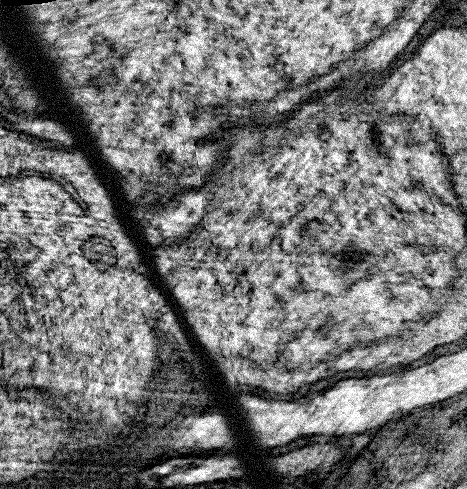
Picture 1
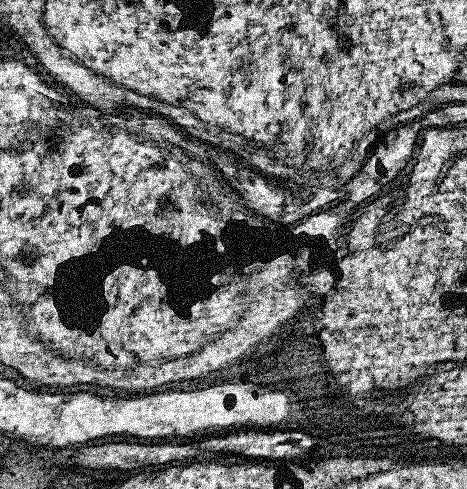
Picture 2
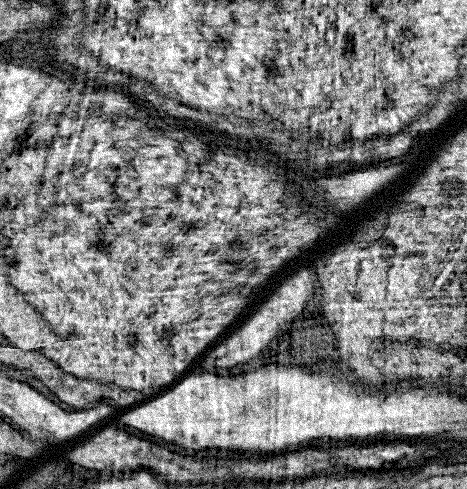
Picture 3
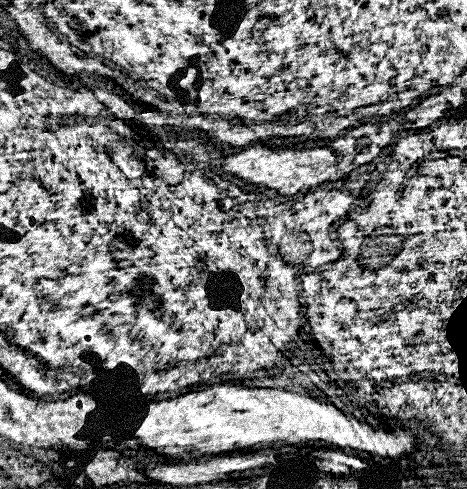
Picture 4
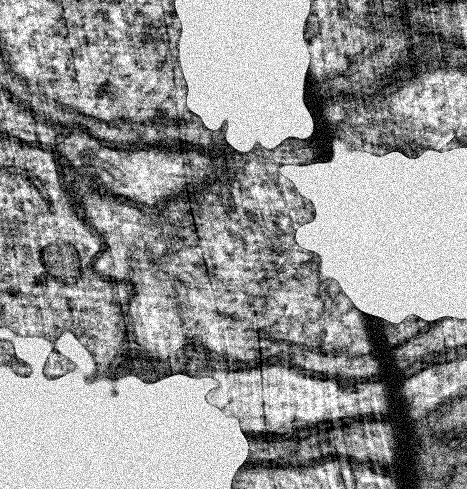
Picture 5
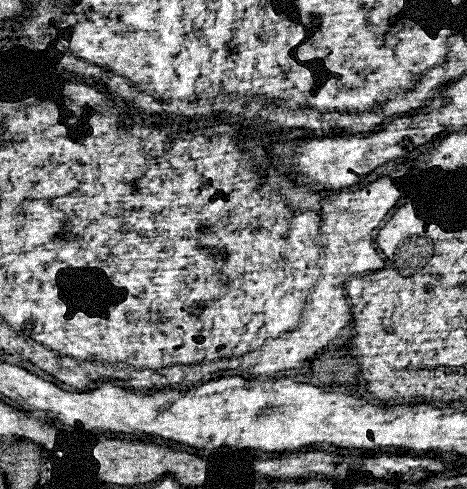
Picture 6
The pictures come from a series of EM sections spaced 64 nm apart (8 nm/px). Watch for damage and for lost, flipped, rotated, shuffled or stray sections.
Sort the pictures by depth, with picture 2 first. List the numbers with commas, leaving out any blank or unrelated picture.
2, 1, 4, 5, 3, 6

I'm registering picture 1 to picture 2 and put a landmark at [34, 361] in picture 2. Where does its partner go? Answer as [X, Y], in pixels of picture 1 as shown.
[419, 340]

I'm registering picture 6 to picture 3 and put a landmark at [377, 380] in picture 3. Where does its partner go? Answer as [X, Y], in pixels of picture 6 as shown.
[394, 401]

